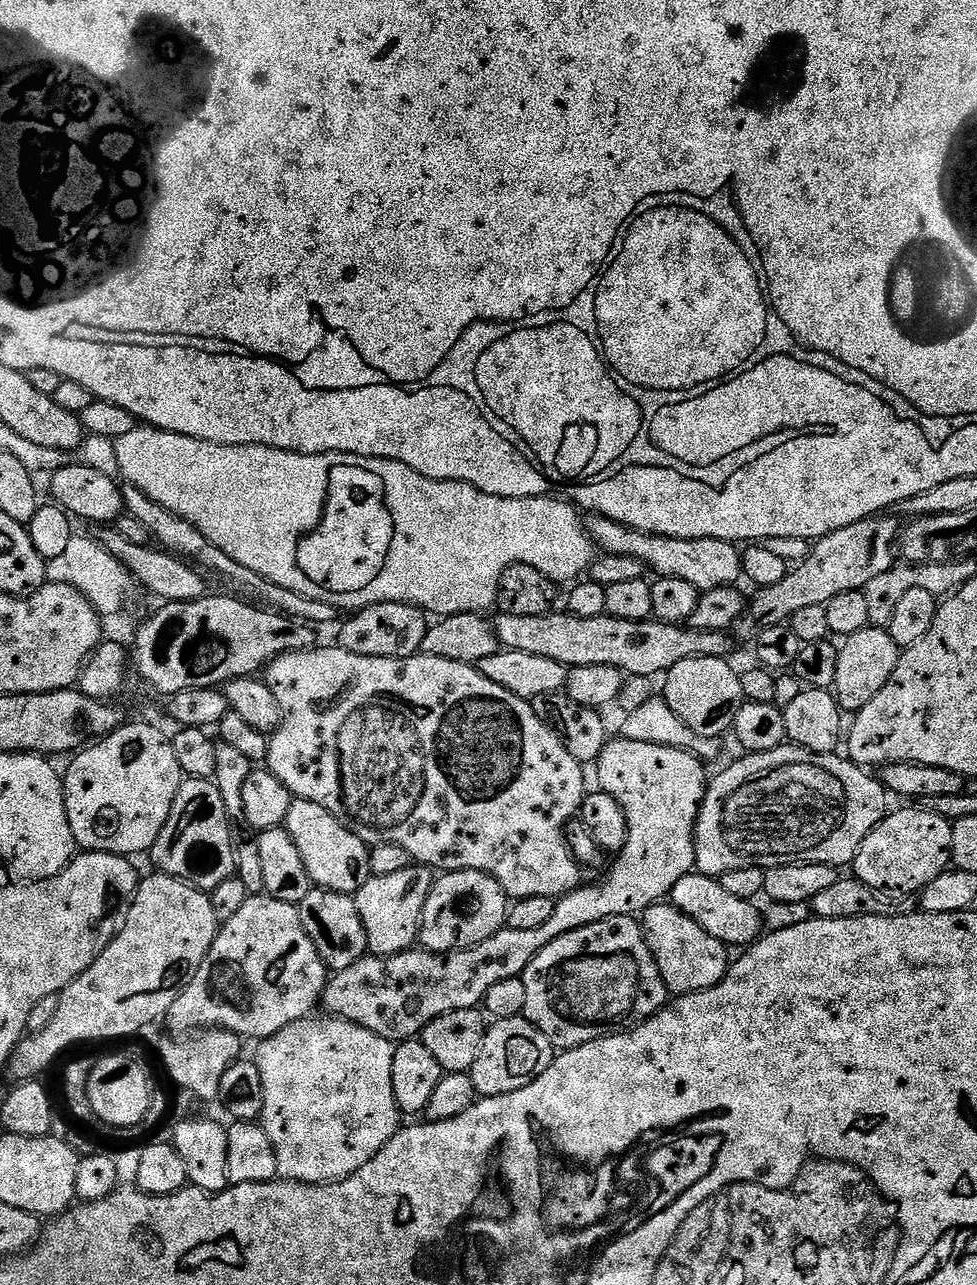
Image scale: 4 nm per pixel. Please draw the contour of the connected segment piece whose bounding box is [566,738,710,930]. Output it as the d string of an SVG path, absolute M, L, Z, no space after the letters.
M612 738L604 745L599 760L594 765L599 787L624 811L626 835L623 837L624 853L607 869L608 880L575 888L568 893L566 915L568 930L578 930L607 916L639 917L652 904L661 903L668 891L677 887L676 883L696 866L696 819L707 792L710 776L704 773L702 760L686 749L671 748L650 742L632 741L625 738Z

